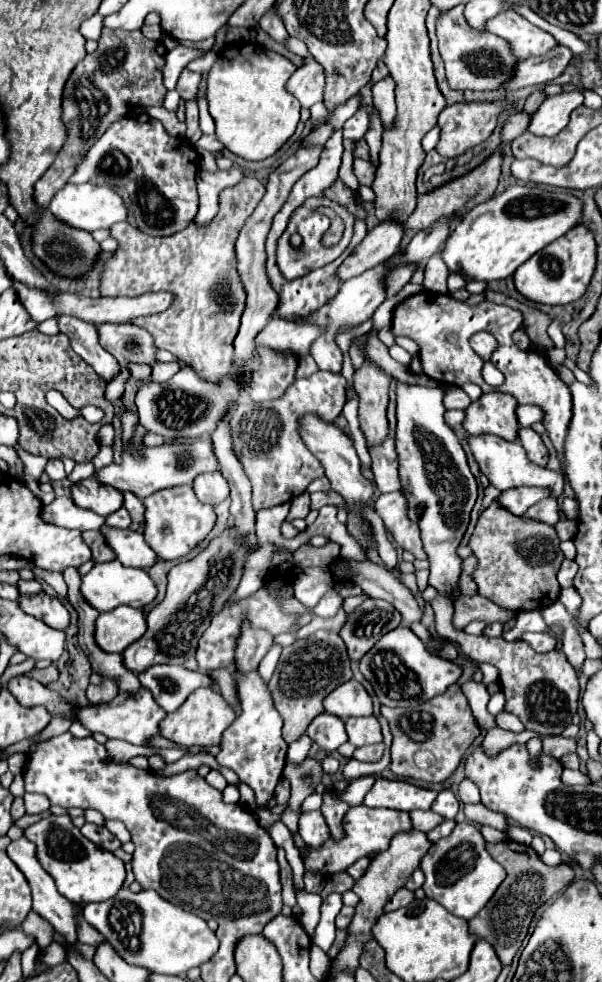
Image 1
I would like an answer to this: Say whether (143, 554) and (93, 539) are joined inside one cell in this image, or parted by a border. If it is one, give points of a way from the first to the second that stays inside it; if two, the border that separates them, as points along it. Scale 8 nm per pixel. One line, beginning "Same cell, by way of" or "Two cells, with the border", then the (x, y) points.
Two cells, with the border (100, 531), (107, 538), (108, 544), (116, 553), (116, 559)

